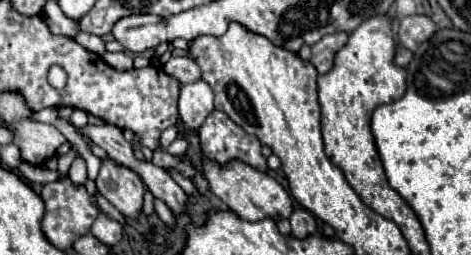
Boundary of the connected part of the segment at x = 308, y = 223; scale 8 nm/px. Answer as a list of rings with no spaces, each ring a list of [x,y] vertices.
[[[298,207],[298,209],[292,211],[290,225],[292,225],[294,237],[298,237],[298,239],[302,239],[302,237],[306,237],[306,235],[310,235],[310,233],[316,231],[316,219],[314,219],[314,215],[310,211],[304,211],[302,207]]]

